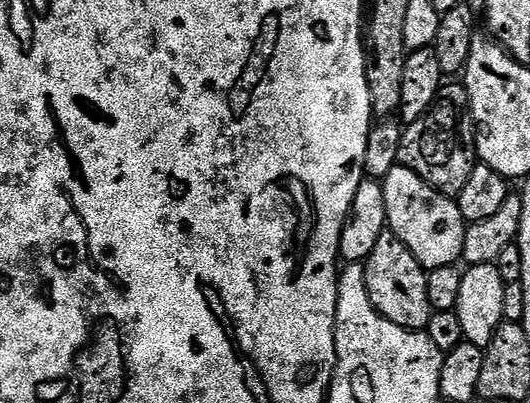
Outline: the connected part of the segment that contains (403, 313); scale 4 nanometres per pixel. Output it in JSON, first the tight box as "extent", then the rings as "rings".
{"extent":[364,243,432,331],"rings":[[[386,243],[376,252],[372,251],[364,265],[368,296],[378,313],[405,330],[425,331],[432,311],[428,300],[427,271],[422,269],[416,256],[412,256],[412,252],[408,252],[402,243]]]}

